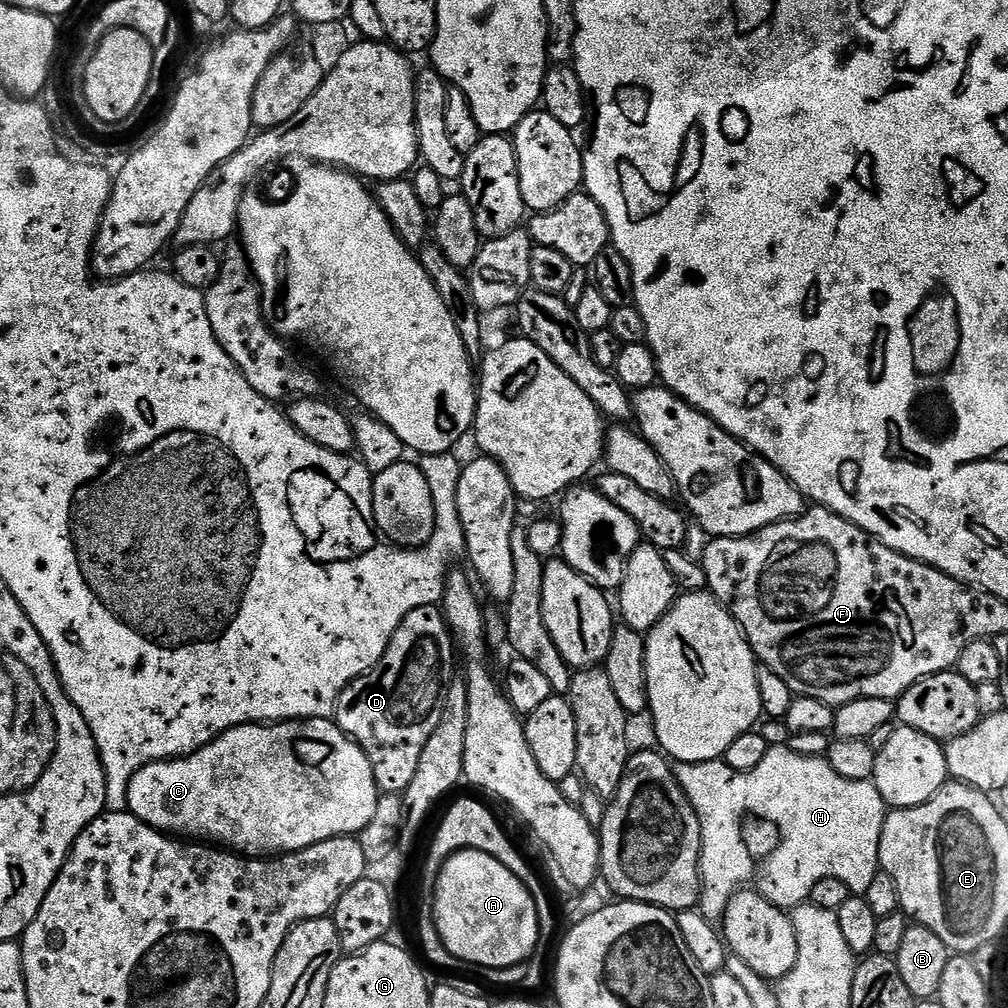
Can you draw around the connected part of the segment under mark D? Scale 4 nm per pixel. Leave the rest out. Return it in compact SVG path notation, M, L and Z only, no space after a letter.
M439 607L416 608L394 630L386 654L369 672L342 690L334 722L370 758L376 787L384 794L403 794L414 782L418 758L438 718L454 669L454 637Z

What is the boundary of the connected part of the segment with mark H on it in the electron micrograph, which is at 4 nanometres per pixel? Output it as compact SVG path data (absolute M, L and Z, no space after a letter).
M772 746L769 747L766 758L762 758L762 763L754 766L754 770L749 772L735 772L729 764L724 763L723 759L698 762L697 764L677 763L674 771L677 782L687 794L688 801L691 802L693 810L696 811L700 819L702 842L700 843L700 902L698 911L710 921L723 921L724 911L730 898L745 886L751 886L761 896L767 898L775 908L791 910L797 908L799 904L805 903L811 897L814 886L817 882L822 882L822 878L838 878L842 882L846 882L849 893L862 894L870 887L871 880L882 870L880 867L880 839L886 815L886 805L882 794L878 794L872 780L851 780L834 774L834 766L830 766L830 762L823 755L803 756L787 746Z

